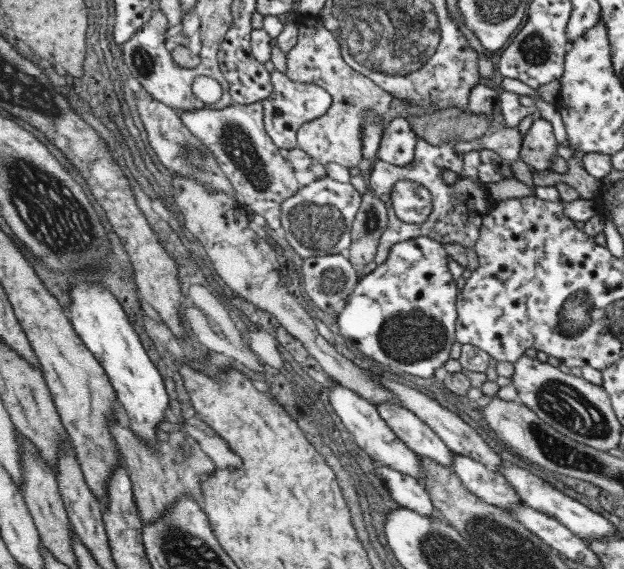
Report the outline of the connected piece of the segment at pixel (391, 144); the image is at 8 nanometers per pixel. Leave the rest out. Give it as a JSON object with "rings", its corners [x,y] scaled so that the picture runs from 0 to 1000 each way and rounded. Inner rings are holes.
{"rings":[[[636,206],[611,239],[603,279],[631,292],[651,292],[660,285],[665,272],[668,236],[654,209]]]}

